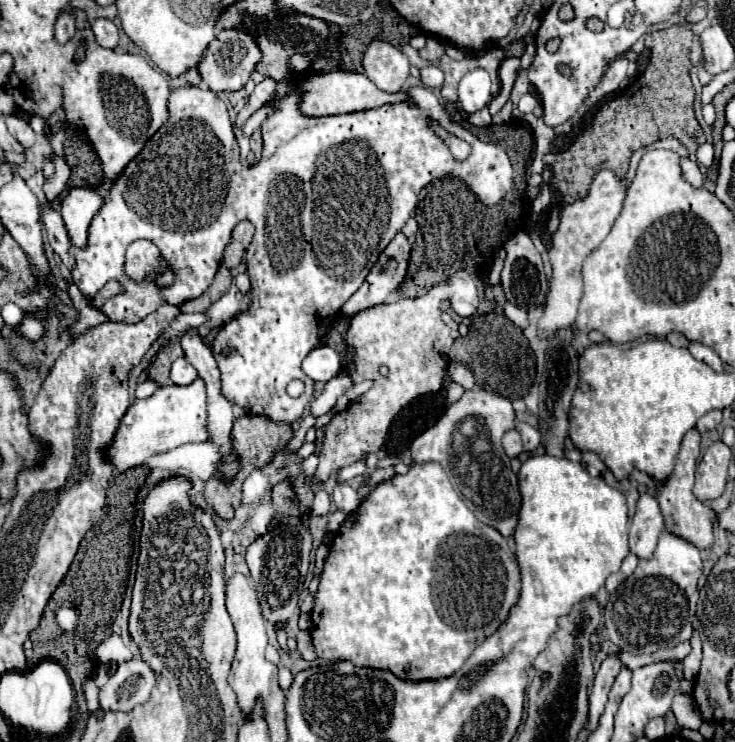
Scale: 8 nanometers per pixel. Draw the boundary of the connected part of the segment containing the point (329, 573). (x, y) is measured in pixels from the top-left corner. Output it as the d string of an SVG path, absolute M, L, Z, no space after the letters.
M437 462L427 464L411 464L411 470L405 476L393 476L379 484L367 500L361 502L361 506L347 516L347 520L341 524L341 528L335 534L333 544L329 546L329 556L323 564L323 576L321 584L317 588L315 608L311 610L311 638L315 652L321 660L327 662L339 662L339 660L351 660L359 668L379 668L389 670L391 674L399 676L399 680L439 680L453 676L459 672L459 668L465 664L465 660L471 656L471 652L491 634L495 634L501 624L505 624L511 608L517 604L521 592L521 574L517 566L517 558L509 546L509 540L503 538L497 530L491 526L481 524L473 512L465 506L465 502L457 496L453 490L447 474Z

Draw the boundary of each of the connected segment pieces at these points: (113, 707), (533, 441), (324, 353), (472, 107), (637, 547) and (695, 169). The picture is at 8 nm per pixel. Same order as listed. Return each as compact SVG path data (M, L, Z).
M133 658L125 662L123 670L115 672L115 676L111 676L109 682L99 690L99 707L102 712L129 712L133 706L149 700L153 684L155 674L151 668L141 658Z
M517 422L517 430L519 430L521 438L523 438L523 448L525 450L535 450L539 446L539 432L531 424Z
M321 346L315 348L305 360L303 360L303 372L313 378L315 382L329 382L331 378L335 378L343 366L341 366L341 356L337 350L329 348L329 346Z
M475 68L467 72L459 82L459 102L467 114L473 114L487 106L492 99L491 80L487 70Z
M651 492L641 494L637 510L629 530L629 548L639 558L651 558L659 532L663 530L663 514L659 512L659 502Z
M683 158L681 160L681 170L683 170L683 178L691 184L691 186L695 186L695 188L701 188L703 186L703 174L699 172L699 164L695 162L695 160L691 160L691 158Z

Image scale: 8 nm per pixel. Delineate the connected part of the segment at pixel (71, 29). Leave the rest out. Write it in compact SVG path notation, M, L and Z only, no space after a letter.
M65 12L65 14L61 14L61 18L55 24L55 40L59 44L65 44L73 38L73 34L75 34L75 18Z

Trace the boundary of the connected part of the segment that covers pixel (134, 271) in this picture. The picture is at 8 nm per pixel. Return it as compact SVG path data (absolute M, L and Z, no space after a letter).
M137 240L127 248L125 272L133 280L141 280L145 274L157 272L157 284L171 284L173 282L173 274L161 260L159 250L147 240Z

